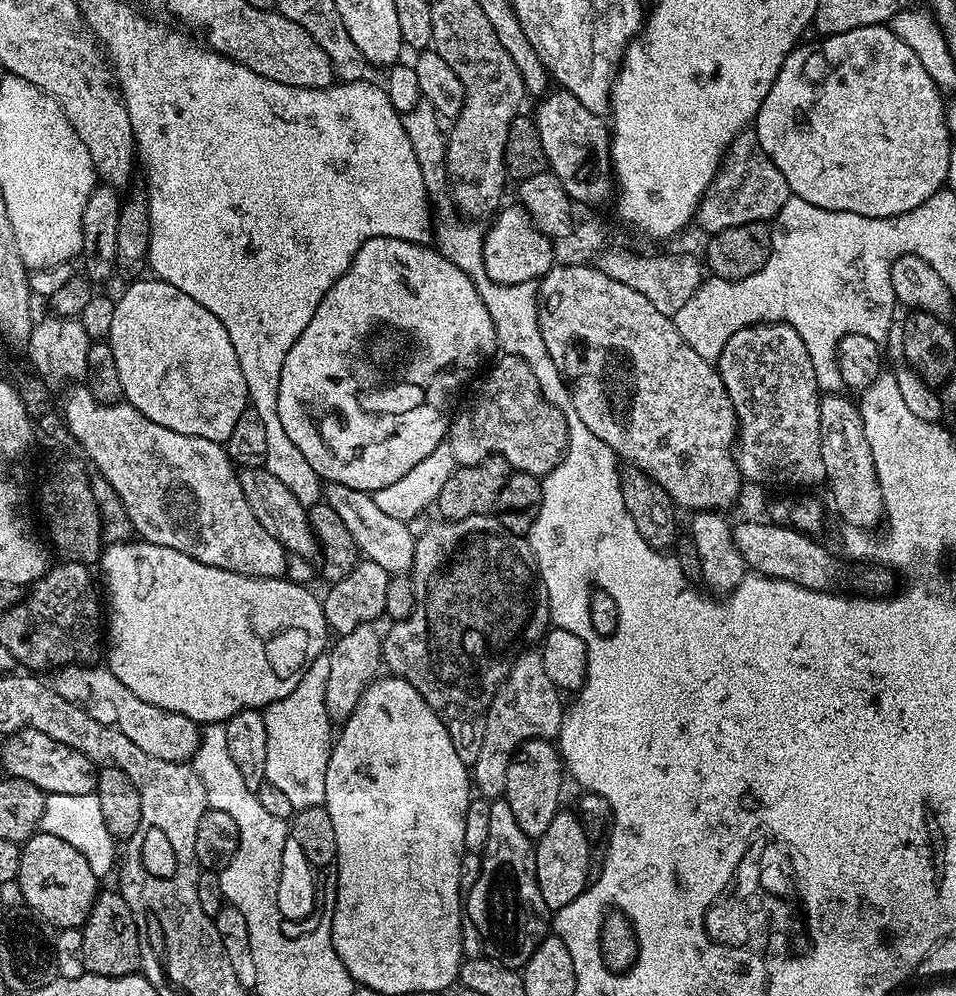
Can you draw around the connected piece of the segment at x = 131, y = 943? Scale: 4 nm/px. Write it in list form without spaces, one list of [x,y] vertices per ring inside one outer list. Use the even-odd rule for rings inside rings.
[[[119,890],[97,891],[96,901],[82,929],[82,958],[85,973],[106,978],[133,975],[140,968],[140,931],[126,898]]]

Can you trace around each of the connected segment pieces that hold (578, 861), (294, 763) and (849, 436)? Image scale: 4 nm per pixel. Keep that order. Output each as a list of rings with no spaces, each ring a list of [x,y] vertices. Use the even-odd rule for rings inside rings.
[[[572,810],[557,812],[554,822],[550,822],[546,834],[542,834],[535,845],[538,890],[542,890],[542,898],[546,898],[548,905],[569,904],[574,898],[581,896],[590,883],[588,863],[592,860],[592,852],[588,849],[590,841],[577,813]]]
[[[327,654],[319,656],[309,668],[302,672],[302,682],[286,694],[286,698],[278,698],[278,702],[269,704],[263,709],[266,724],[266,774],[269,785],[273,784],[284,795],[286,803],[292,810],[301,808],[319,808],[326,798],[326,766],[330,762],[334,743],[334,721],[328,717],[326,710],[326,682],[330,679],[330,658]]]
[[[824,394],[820,398],[820,441],[822,442],[822,466],[826,466],[826,474],[824,479],[826,481],[826,488],[832,491],[832,504],[836,507],[836,512],[845,520],[848,524],[853,524],[851,527],[856,530],[872,530],[875,529],[876,523],[881,523],[884,520],[884,495],[880,489],[880,483],[878,482],[878,474],[874,470],[874,454],[870,454],[870,442],[866,442],[866,430],[864,429],[864,423],[860,417],[860,409],[857,401],[847,400],[844,394]]]

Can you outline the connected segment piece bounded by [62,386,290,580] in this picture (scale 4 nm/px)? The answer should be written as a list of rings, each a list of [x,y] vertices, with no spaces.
[[[72,386],[69,388],[72,389],[69,390],[68,397],[65,398],[64,404],[62,400],[62,415],[64,421],[68,423],[68,428],[74,434],[77,445],[79,445],[81,449],[84,447],[85,454],[92,459],[92,464],[96,467],[95,471],[99,473],[99,475],[104,476],[106,482],[110,482],[110,486],[114,486],[118,498],[122,498],[122,506],[126,506],[126,512],[130,514],[132,527],[141,541],[149,544],[157,544],[158,546],[166,546],[170,550],[178,550],[182,554],[194,558],[206,566],[225,568],[234,574],[270,578],[271,580],[285,575],[284,567],[287,566],[288,560],[290,561],[289,553],[286,551],[284,545],[279,544],[279,542],[268,533],[266,526],[262,526],[262,522],[258,522],[258,518],[254,516],[254,510],[250,510],[250,502],[246,502],[246,494],[242,494],[237,465],[232,463],[231,458],[228,456],[228,449],[224,444],[210,442],[210,438],[194,438],[190,434],[178,434],[174,430],[166,430],[166,426],[162,426],[159,419],[138,411],[137,408],[133,408],[131,403],[128,402],[121,402],[119,404],[98,404],[94,398],[94,394],[90,394],[90,390],[87,386]]]

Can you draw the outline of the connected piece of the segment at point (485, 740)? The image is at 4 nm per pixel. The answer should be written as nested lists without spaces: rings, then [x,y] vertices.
[[[536,650],[521,652],[490,702],[486,730],[482,734],[482,751],[478,753],[478,762],[470,765],[475,791],[481,797],[503,797],[506,770],[512,755],[522,744],[528,740],[555,741],[559,737],[566,711],[565,701],[560,701],[560,697],[562,692],[546,674],[541,653]]]

